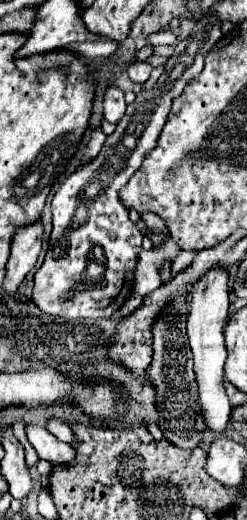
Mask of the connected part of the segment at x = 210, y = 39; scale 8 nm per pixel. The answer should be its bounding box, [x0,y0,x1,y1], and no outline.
[31,18,221,320]

